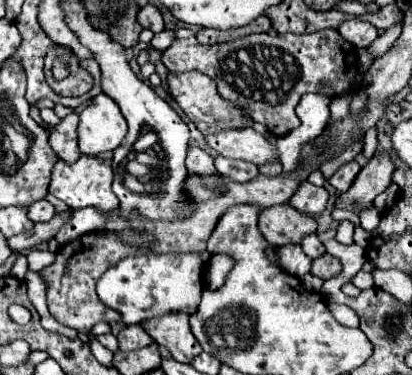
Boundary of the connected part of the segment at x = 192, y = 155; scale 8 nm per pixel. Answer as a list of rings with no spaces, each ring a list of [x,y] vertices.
[[[189,147],[189,151],[187,151],[187,169],[205,177],[205,183],[209,187],[217,187],[217,179],[215,179],[217,169],[213,165],[213,157],[207,151],[203,151],[199,147]]]

